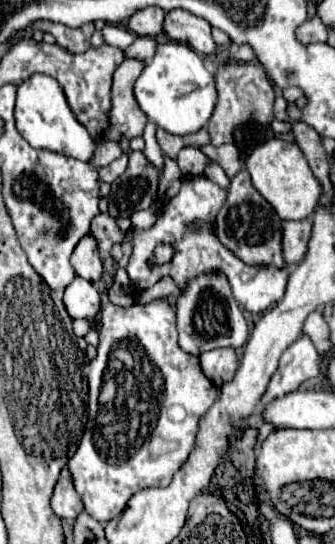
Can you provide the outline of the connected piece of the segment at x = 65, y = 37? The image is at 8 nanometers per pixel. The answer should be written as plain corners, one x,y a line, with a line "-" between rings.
35,21
33,29
39,29
43,33
51,33
57,39
57,45
65,47
69,53
85,53
91,45
89,39
93,35
93,23
87,23
83,27
71,29
63,23
53,21

